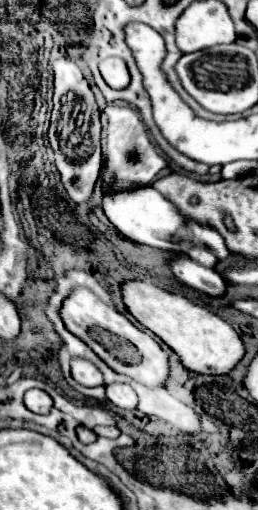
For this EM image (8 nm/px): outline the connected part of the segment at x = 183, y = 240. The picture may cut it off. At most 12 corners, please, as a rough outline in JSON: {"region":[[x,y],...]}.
{"region":[[152,186],[104,194],[114,228],[140,244],[224,260],[206,222],[186,218]]}

